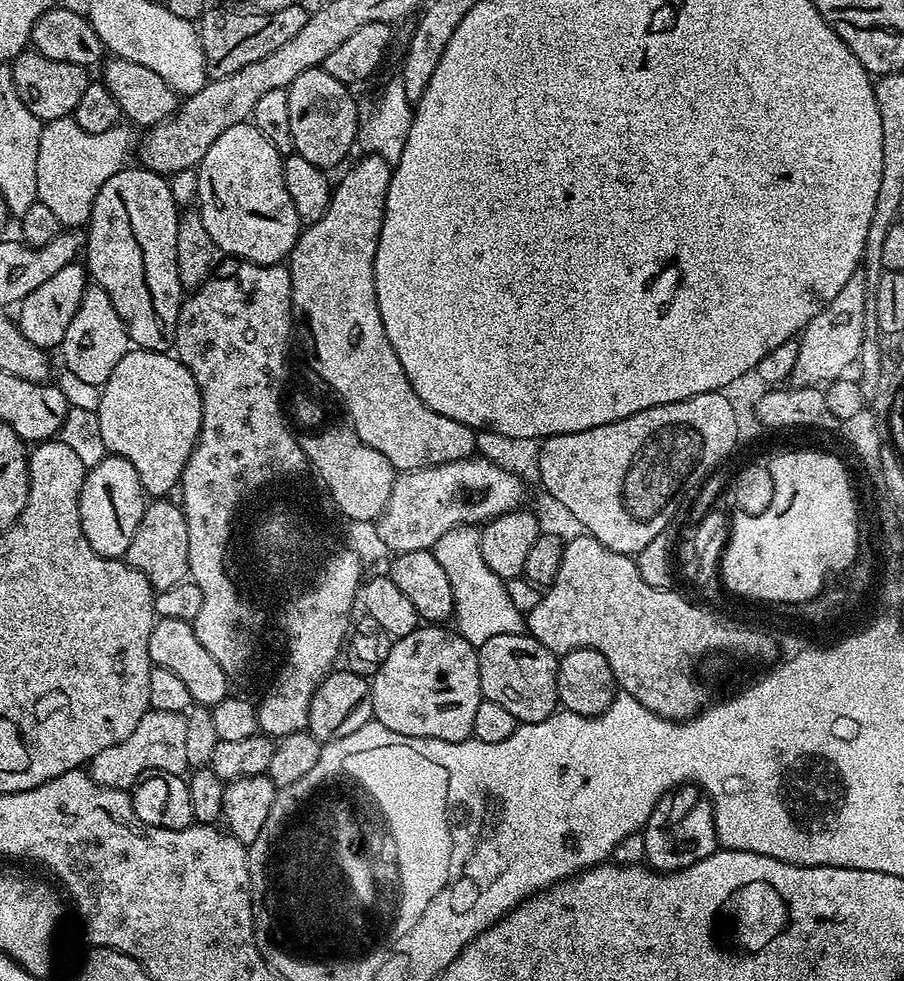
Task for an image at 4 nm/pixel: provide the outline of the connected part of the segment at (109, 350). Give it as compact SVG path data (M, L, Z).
M89 283L82 294L82 302L70 322L66 326L62 353L64 352L64 365L67 371L74 373L82 382L90 382L97 386L103 386L114 374L114 366L122 362L122 358L130 351L128 331L118 314L114 310L114 302L110 302L110 294L102 290L102 286Z

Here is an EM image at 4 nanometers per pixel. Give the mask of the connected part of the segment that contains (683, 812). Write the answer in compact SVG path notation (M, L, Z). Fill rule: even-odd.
M681 784L667 792L654 806L642 833L647 867L658 872L677 872L689 868L694 866L694 862L702 862L702 858L718 848L712 801L694 784Z

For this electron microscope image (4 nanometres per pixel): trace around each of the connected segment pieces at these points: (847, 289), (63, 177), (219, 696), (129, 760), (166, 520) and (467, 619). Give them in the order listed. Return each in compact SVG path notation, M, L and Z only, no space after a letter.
M857 270L846 286L842 286L842 290L838 290L831 302L825 304L823 310L799 333L798 362L794 362L791 383L797 388L814 388L841 379L847 373L844 371L859 361L865 322L866 278L863 271Z
M50 126L40 133L38 146L37 201L56 208L54 218L60 216L88 216L94 206L98 190L122 167L120 161L119 127L100 136L77 131L75 127Z
M178 618L157 619L150 630L148 649L153 665L178 674L181 682L190 689L190 698L197 705L211 706L222 702L229 696L229 673L224 672L222 666L218 666L218 662L214 662L213 656L206 650L206 646L202 646L202 642L198 642L198 634L194 634L189 621Z
M149 710L134 726L134 734L106 750L102 754L94 754L90 762L90 774L94 782L103 788L131 789L131 784L143 772L156 772L169 776L184 776L189 771L186 762L186 722L187 715L183 712L158 712Z
M156 498L145 507L142 522L134 530L134 542L130 542L126 563L138 569L153 586L159 590L174 586L188 576L188 555L190 554L190 534L184 517L183 507L168 498Z
M463 524L454 530L446 530L446 534L438 538L434 551L442 570L446 570L446 578L450 578L450 590L454 590L456 607L454 624L466 642L479 646L490 638L498 638L498 634L525 631L525 613L510 602L507 583L494 574L494 570L486 566L486 558L482 558L480 528L477 525Z

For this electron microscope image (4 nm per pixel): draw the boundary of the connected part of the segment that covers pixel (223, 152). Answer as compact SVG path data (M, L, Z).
M245 122L230 126L206 150L200 159L196 176L196 200L202 218L202 226L214 238L221 253L232 258L248 260L252 264L278 264L291 253L296 240L302 231L298 214L294 210L294 202L290 202L290 194L286 194L284 181L284 162L278 150L257 130L255 124Z

